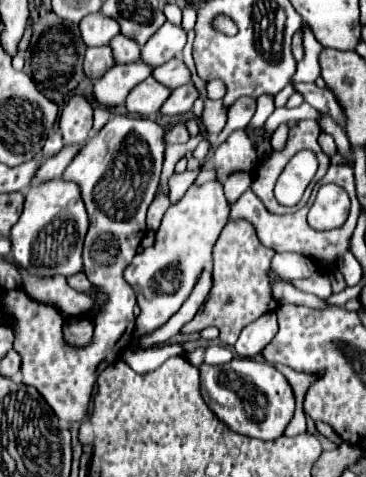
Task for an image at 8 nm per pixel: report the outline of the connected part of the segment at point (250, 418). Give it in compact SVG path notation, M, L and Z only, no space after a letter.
M235 357L225 365L203 363L199 371L201 371L201 393L205 403L233 431L261 441L271 441L283 435L287 423L293 417L295 399L287 379L273 365L253 361L247 357Z

